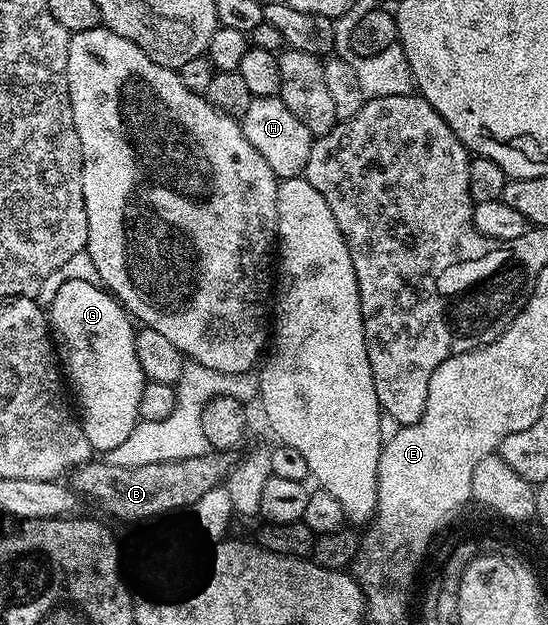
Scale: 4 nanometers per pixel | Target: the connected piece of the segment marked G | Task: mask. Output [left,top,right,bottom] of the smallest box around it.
[48,279,148,453]

